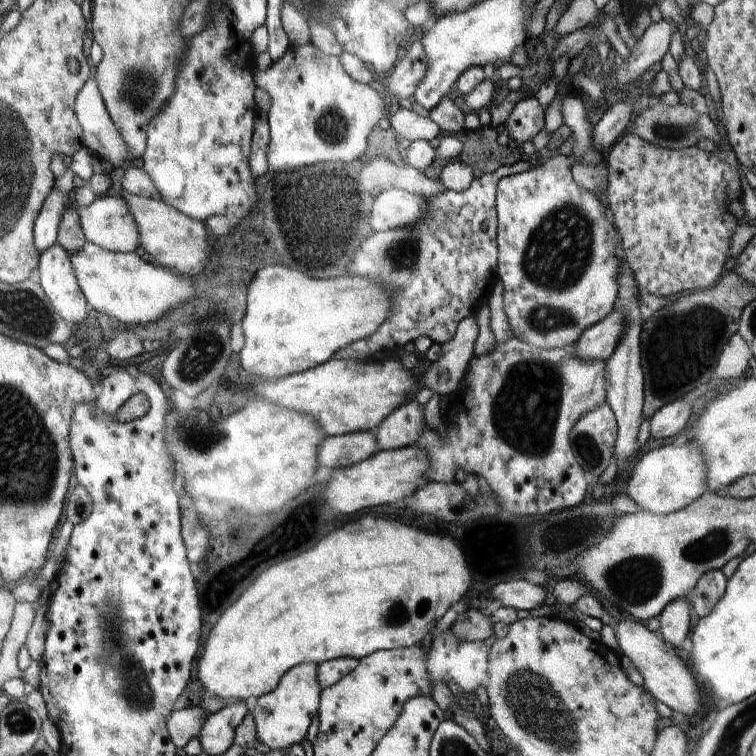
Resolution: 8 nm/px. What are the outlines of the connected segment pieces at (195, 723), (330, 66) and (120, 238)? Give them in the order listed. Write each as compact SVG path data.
M189 707L172 711L166 724L169 735L176 748L184 748L187 742L197 736L199 725L203 725L209 717L209 712L204 709L197 710Z
M311 42L292 46L268 71L252 69L255 85L270 94L271 139L268 171L282 172L318 162L350 163L368 150L368 137L382 118L391 120L379 84L360 83L344 70L340 59L325 55Z
M124 195L97 196L90 206L80 207L77 213L88 243L98 245L100 248L113 253L134 253L136 248L140 248L140 231Z

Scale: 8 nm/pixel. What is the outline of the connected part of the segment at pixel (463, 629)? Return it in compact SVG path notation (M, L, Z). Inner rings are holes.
M467 610L457 616L450 630L465 641L484 641L493 635L494 622L481 610Z

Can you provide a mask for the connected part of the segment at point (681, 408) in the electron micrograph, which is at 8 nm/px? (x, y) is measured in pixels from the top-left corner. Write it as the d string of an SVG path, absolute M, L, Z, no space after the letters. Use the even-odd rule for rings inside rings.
M666 402L650 418L650 436L656 440L666 440L682 432L690 418L690 406L686 402Z

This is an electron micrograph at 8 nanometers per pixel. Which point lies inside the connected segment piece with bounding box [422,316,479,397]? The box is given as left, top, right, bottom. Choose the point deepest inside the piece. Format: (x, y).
(444, 377)

